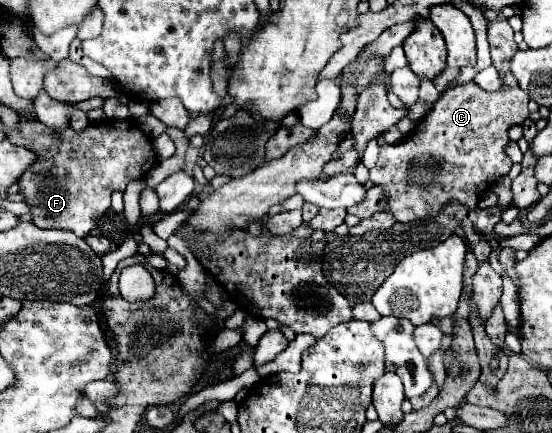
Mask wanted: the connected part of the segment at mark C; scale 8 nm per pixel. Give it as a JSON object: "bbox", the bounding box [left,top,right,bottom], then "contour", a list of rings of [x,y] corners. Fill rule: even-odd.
{"bbox":[371,18,529,222],"contour":[[[507,18],[493,20],[487,28],[487,37],[491,49],[492,65],[505,76],[507,90],[505,92],[485,92],[477,84],[463,84],[457,88],[451,88],[441,94],[441,98],[435,102],[433,110],[417,122],[415,130],[405,138],[401,144],[385,144],[379,146],[379,160],[375,168],[371,168],[371,182],[383,190],[381,210],[391,212],[397,222],[413,222],[419,218],[433,218],[437,216],[443,206],[451,202],[461,202],[467,208],[477,208],[479,196],[491,188],[491,180],[499,180],[511,170],[511,158],[505,154],[505,148],[509,144],[507,130],[513,124],[523,124],[523,120],[529,116],[527,102],[529,96],[517,86],[515,78],[509,74],[509,62],[511,54],[517,52],[517,44],[513,42],[513,30],[507,22]]]}

